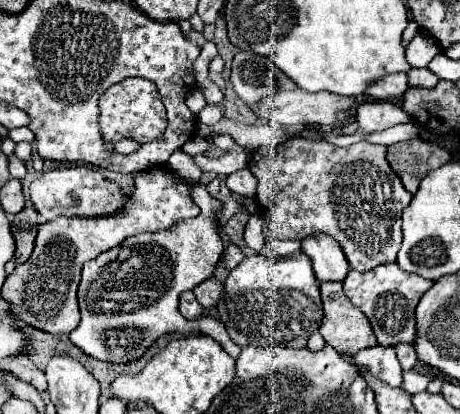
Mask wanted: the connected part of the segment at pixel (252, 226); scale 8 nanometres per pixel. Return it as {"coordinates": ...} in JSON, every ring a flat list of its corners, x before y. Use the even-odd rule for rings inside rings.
{"coordinates":[[253,214,245,226,245,232,243,232,243,238,245,238,245,244,253,250,261,250,265,244,265,238,263,229,265,226,265,219,257,214]]}

